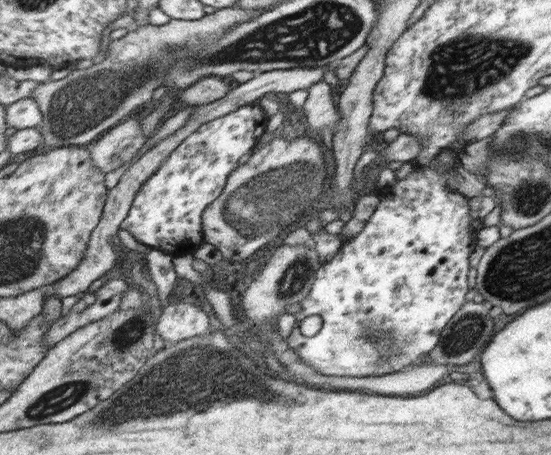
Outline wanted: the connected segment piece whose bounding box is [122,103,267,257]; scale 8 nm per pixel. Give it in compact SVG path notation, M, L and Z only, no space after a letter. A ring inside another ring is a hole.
M250 103L202 124L140 188L122 228L150 248L177 257L191 255L205 242L204 212L220 198L232 172L240 168L241 156L255 146L255 140L265 130L265 122L261 107Z

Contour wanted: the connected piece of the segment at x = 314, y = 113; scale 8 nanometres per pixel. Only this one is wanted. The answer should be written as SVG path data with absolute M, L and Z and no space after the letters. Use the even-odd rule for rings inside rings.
M324 81L315 82L307 92L301 109L306 116L309 128L319 134L321 130L329 130L333 134L340 120L340 112L331 99L330 86Z

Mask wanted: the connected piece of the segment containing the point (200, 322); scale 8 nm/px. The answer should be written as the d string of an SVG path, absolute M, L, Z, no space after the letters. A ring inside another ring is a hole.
M171 299L163 304L156 328L166 344L175 344L206 334L209 316L196 302L184 304L179 299Z

